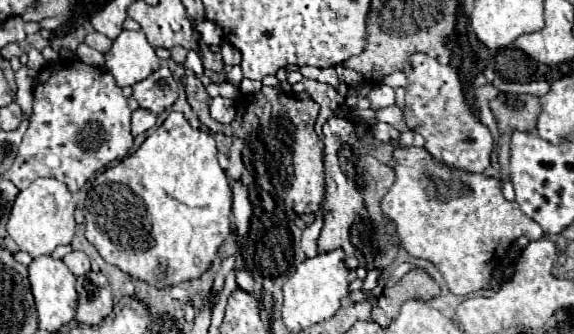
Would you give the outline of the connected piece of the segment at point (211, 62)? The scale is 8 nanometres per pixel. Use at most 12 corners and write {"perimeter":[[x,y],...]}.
{"perimeter":[[197,35],[195,41],[203,51],[203,65],[215,73],[223,73],[221,53],[209,51]]}

